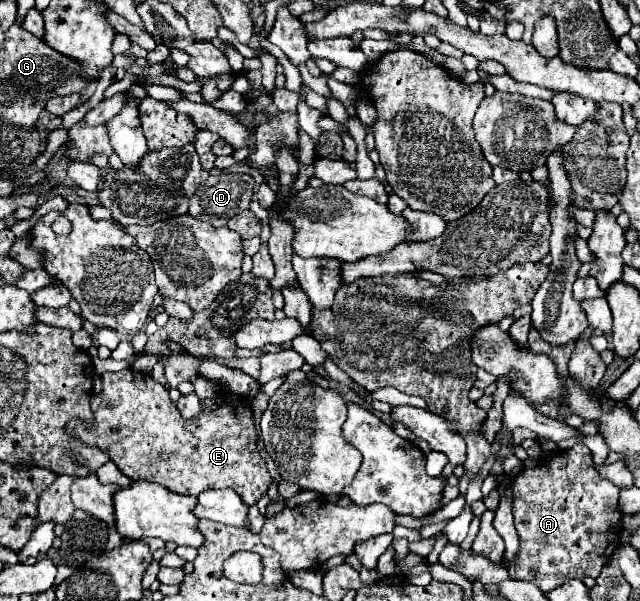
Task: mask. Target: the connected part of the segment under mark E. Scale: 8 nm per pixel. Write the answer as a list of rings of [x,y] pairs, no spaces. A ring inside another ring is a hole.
[[[127,368],[123,372],[103,374],[101,392],[91,396],[91,410],[95,416],[95,424],[93,426],[69,424],[67,432],[81,442],[101,448],[117,464],[117,468],[133,482],[135,480],[155,482],[169,488],[171,492],[185,494],[185,496],[197,496],[209,488],[233,488],[237,490],[241,500],[245,500],[245,504],[249,506],[257,504],[259,498],[267,494],[271,486],[271,476],[267,472],[265,460],[257,450],[257,430],[255,430],[249,400],[233,392],[221,390],[217,392],[215,398],[201,400],[201,406],[203,406],[201,416],[193,420],[185,420],[177,412],[163,384],[153,380],[151,374],[135,372]]]

